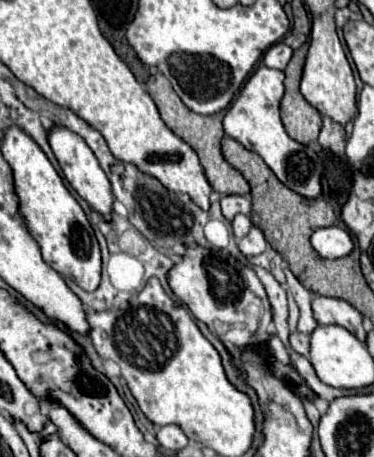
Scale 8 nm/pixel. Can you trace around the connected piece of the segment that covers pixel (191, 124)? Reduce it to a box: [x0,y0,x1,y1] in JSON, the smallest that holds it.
[146,73,250,195]

